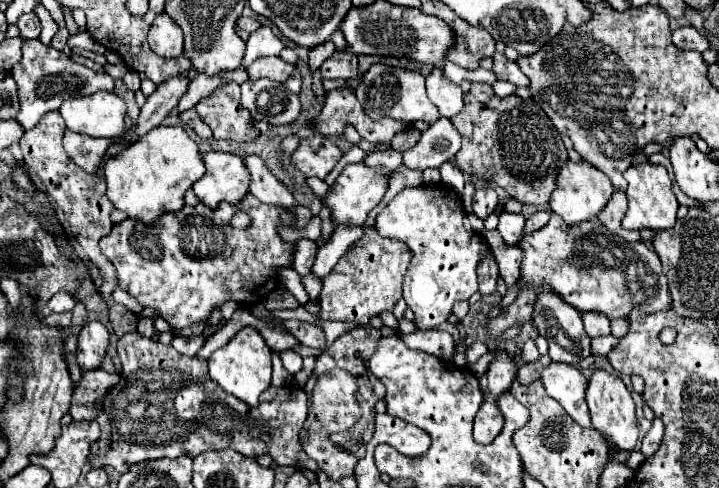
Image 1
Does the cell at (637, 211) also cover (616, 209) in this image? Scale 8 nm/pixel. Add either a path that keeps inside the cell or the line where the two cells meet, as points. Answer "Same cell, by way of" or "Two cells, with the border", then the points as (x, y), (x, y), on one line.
Two cells, with the border (625, 193), (628, 201), (628, 207), (626, 215), (622, 218), (621, 225), (626, 230), (639, 231)

